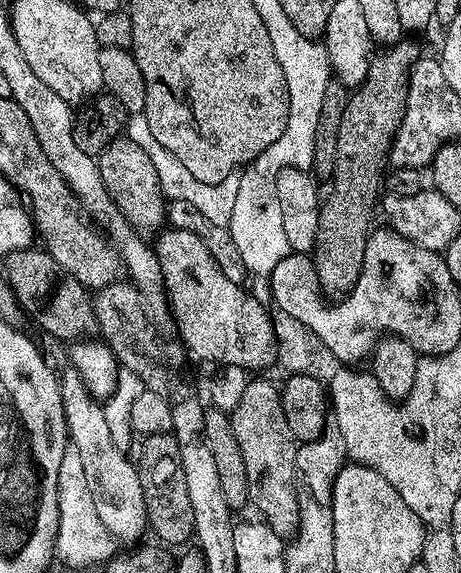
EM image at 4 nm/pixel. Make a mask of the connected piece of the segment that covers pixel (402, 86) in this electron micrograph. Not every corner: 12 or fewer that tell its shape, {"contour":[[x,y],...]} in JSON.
{"contour":[[403,37],[350,92],[319,209],[319,289],[357,285],[421,57]]}

